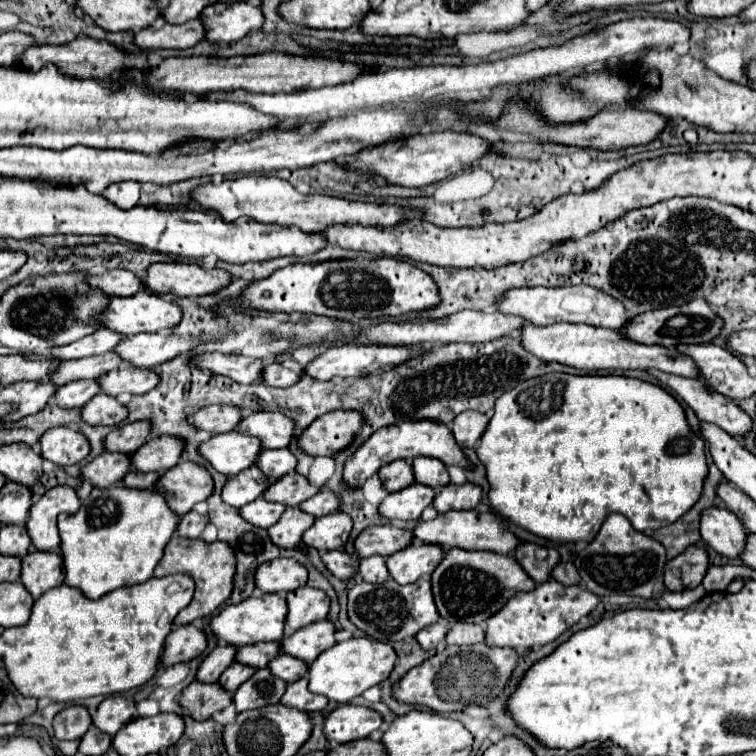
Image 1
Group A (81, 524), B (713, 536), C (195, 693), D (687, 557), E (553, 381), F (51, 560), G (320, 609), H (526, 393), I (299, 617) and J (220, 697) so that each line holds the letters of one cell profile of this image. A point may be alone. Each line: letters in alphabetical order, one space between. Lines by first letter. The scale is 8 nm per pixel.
A
B
C J
D
E H
F
G I

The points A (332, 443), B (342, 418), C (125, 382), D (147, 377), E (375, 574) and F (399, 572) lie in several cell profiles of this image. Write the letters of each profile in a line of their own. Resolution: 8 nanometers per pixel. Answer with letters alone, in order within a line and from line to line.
A B
C D
E
F

